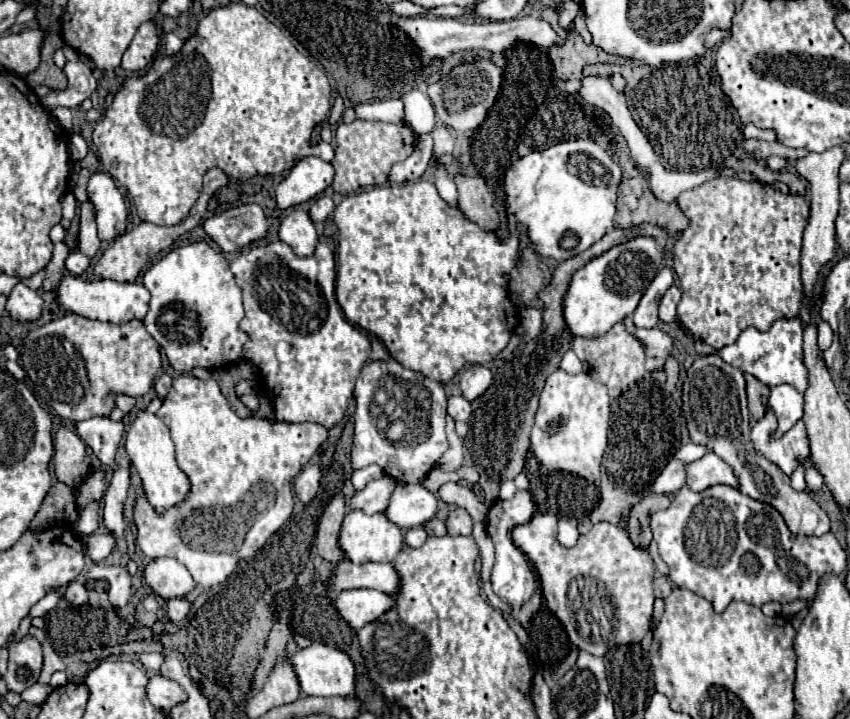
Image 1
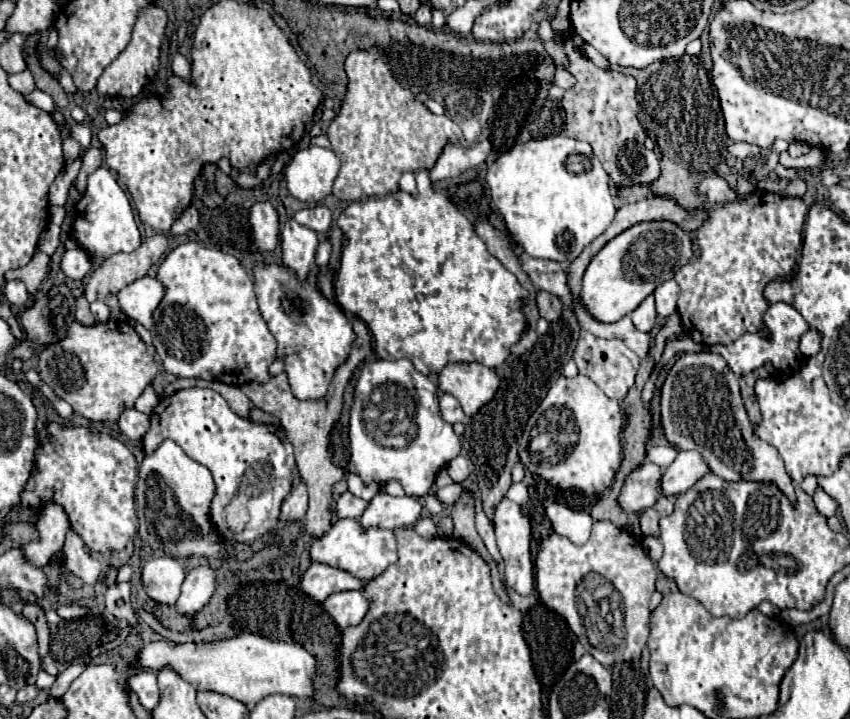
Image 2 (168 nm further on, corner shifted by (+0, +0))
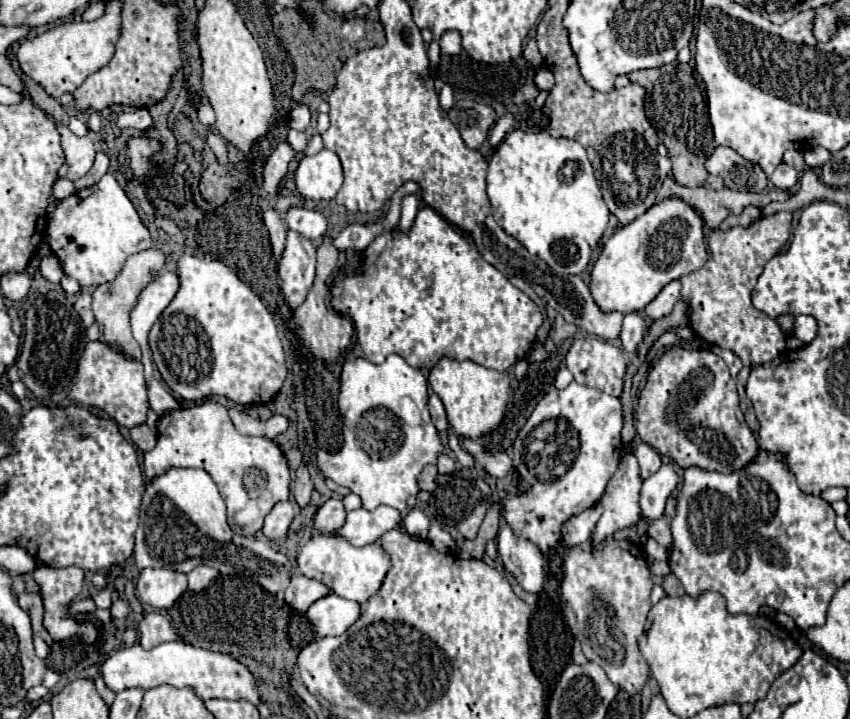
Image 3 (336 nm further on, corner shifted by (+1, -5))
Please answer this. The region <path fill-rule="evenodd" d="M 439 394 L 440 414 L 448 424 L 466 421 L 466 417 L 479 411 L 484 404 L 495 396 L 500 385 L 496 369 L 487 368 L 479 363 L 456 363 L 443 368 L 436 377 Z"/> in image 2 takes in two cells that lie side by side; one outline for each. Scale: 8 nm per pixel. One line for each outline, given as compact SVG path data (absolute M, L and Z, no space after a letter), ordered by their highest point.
M456 363L443 368L436 377L439 392L457 398L466 417L479 411L495 396L500 385L496 369L479 363Z
M441 393L438 397L440 414L448 424L455 424L455 422L466 421L466 414L461 409L459 401L455 396L447 393Z

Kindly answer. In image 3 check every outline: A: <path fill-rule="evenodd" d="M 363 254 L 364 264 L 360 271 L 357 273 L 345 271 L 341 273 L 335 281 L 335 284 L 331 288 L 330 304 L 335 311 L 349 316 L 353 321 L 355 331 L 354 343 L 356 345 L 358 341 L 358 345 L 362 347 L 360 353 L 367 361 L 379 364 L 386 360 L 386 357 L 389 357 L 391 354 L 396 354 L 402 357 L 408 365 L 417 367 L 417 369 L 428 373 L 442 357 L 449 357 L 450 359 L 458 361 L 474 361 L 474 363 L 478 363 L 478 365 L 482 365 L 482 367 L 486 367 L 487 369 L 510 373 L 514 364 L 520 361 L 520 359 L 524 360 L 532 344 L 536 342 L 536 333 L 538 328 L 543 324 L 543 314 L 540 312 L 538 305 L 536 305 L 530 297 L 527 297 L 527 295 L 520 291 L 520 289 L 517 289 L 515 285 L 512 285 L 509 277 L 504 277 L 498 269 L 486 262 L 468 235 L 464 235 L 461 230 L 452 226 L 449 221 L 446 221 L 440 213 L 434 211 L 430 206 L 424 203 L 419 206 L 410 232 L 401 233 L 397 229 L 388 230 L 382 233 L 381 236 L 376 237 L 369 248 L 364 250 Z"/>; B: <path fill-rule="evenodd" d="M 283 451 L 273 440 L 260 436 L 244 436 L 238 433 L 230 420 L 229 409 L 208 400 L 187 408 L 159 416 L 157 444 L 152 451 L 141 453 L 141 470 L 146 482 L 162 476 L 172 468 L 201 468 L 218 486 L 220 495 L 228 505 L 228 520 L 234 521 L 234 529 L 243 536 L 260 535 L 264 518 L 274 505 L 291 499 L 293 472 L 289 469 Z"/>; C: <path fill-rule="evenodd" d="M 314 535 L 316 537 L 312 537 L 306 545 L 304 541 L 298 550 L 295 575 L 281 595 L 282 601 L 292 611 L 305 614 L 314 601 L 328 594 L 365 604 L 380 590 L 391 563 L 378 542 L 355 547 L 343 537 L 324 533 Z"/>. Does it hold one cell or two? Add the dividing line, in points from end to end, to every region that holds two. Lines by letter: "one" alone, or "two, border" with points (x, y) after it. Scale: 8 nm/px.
A: one
B: one
C: two, border (296, 571), (303, 576), (320, 580), (329, 589), (330, 593)

